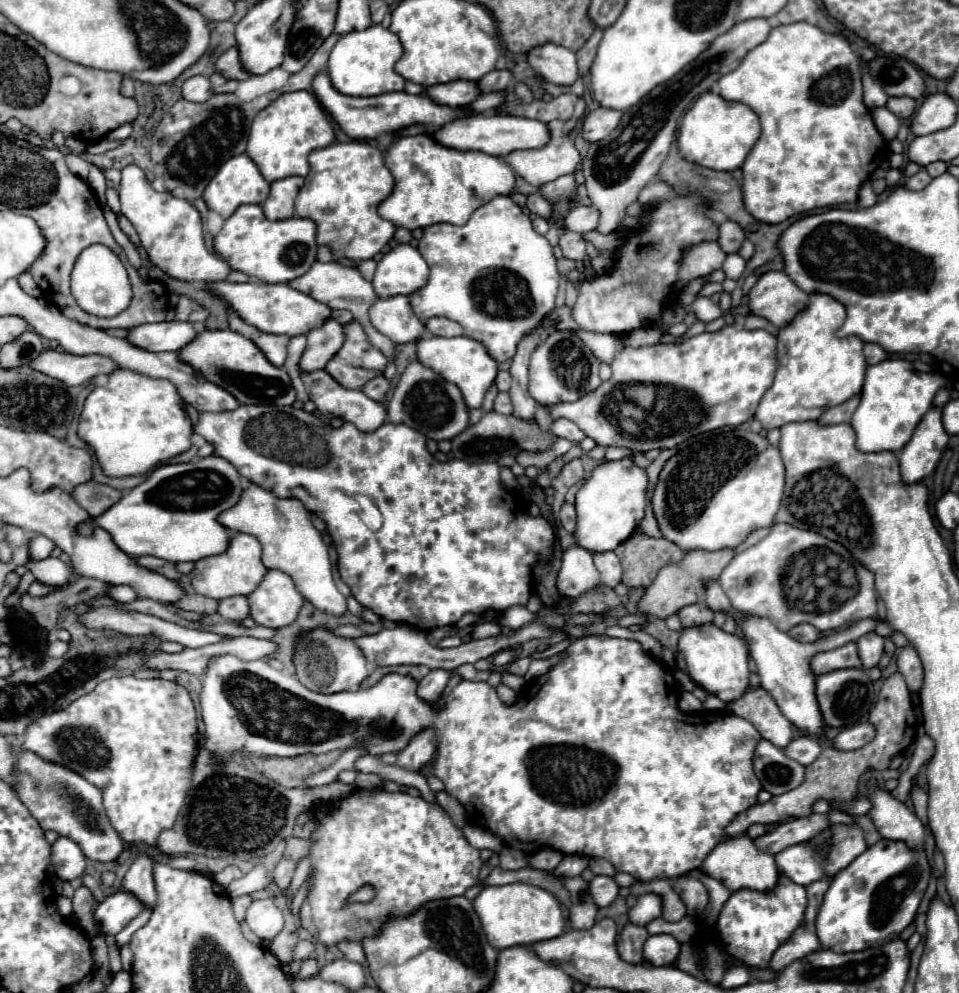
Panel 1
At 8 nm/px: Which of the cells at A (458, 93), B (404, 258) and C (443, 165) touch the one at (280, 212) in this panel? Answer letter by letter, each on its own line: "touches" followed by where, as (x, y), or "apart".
A: apart
B: apart
C: apart

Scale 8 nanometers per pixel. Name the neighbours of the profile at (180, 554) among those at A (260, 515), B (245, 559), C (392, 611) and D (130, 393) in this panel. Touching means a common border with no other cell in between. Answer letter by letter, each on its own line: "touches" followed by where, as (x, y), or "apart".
A: touches (229, 508)
B: touches (216, 554)
C: touches (232, 465)
D: touches (156, 467)

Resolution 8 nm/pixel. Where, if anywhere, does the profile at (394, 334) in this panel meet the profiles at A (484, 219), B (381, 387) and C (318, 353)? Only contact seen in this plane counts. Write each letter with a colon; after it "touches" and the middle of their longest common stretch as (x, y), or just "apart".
A: touches (413, 310)
B: apart
C: apart

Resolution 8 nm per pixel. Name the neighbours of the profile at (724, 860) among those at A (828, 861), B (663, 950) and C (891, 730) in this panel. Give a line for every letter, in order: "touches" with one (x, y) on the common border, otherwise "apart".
A: touches (776, 864)
B: apart
C: touches (735, 835)

